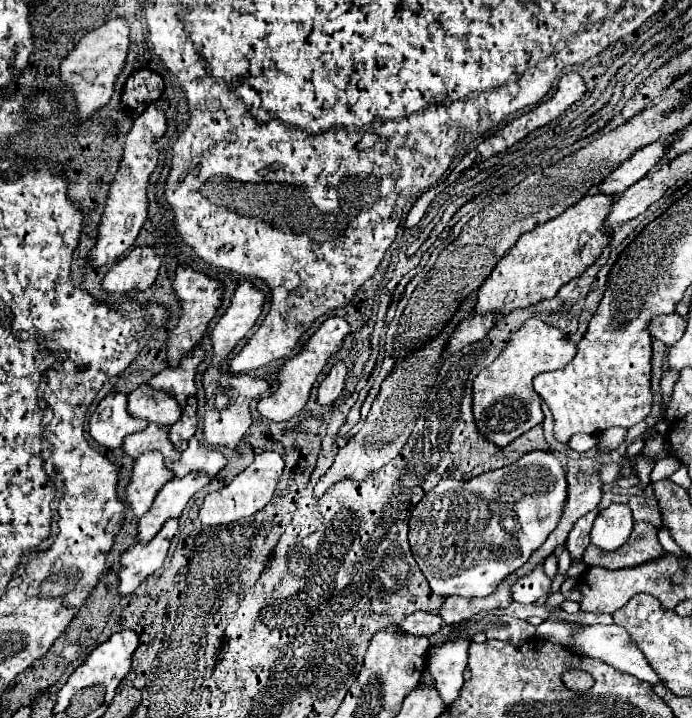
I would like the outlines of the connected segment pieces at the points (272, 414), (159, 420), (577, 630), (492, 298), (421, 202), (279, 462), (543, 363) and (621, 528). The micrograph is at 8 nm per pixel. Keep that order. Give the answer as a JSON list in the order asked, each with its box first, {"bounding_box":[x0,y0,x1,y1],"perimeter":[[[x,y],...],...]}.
[{"bounding_box":[257,317,349,421],"perimeter":[[[329,317],[329,319],[325,319],[321,323],[321,327],[307,339],[305,349],[301,349],[295,357],[287,359],[281,365],[279,375],[277,375],[277,389],[273,391],[271,397],[257,401],[257,411],[265,419],[271,419],[271,421],[289,421],[289,419],[293,419],[305,407],[317,375],[323,371],[329,355],[333,355],[339,349],[341,341],[343,341],[343,337],[347,333],[349,333],[349,325],[347,325],[347,321],[343,317]]]},{"bounding_box":[127,385,181,427],"perimeter":[[[147,385],[137,387],[129,395],[127,411],[135,419],[145,419],[145,421],[161,425],[161,427],[171,427],[181,417],[181,407],[171,395],[153,391]]]},{"bounding_box":[537,623,661,685],"perimeter":[[[541,623],[537,627],[537,639],[545,639],[551,643],[561,643],[565,649],[571,649],[579,655],[591,657],[591,659],[599,659],[603,663],[607,663],[609,667],[629,673],[641,681],[647,681],[651,685],[659,683],[661,677],[657,673],[653,673],[653,667],[649,667],[645,655],[635,647],[635,643],[631,641],[629,633],[619,627],[619,625],[579,625],[579,623]]]},{"bounding_box":[473,193,613,315],"perimeter":[[[603,193],[585,195],[585,199],[565,209],[559,217],[521,235],[519,241],[503,255],[499,267],[495,267],[485,279],[485,283],[479,287],[473,311],[483,315],[509,315],[515,309],[529,307],[543,299],[555,297],[561,285],[579,277],[609,243],[609,235],[603,227],[603,221],[609,213],[611,199],[613,197]]]},{"bounding_box":[405,187,439,228],"perimeter":[[[432,187],[426,192],[422,193],[406,218],[405,226],[407,228],[412,228],[419,223],[419,221],[425,215],[429,204],[436,198],[438,194],[439,191],[438,189],[435,189],[435,187]]]},{"bounding_box":[199,453,283,527],"perimeter":[[[259,453],[255,457],[255,461],[245,469],[241,471],[229,485],[225,485],[223,489],[215,491],[215,493],[209,493],[199,509],[199,519],[203,525],[211,527],[211,525],[229,525],[237,519],[245,519],[245,517],[251,517],[255,515],[259,509],[263,509],[269,499],[273,497],[275,493],[275,487],[277,487],[277,481],[283,473],[283,459],[279,453]]]},{"bounding_box":[473,317,577,447],"perimeter":[[[535,317],[511,335],[509,343],[511,345],[507,345],[505,351],[473,381],[473,417],[477,431],[497,447],[509,445],[515,437],[543,421],[539,395],[533,391],[533,377],[543,371],[565,367],[577,351],[569,339],[563,339],[559,329]]]},{"bounding_box":[591,503,633,551],"perimeter":[[[611,503],[603,509],[591,529],[591,543],[599,549],[613,551],[621,547],[633,529],[633,515],[631,507],[625,503]]]}]

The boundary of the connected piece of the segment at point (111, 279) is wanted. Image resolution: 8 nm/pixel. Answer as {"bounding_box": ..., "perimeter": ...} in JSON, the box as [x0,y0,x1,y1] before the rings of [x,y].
{"bounding_box":[103,247,161,293],"perimeter":[[[135,247],[127,257],[115,263],[103,277],[103,289],[107,293],[145,291],[153,285],[161,259],[151,247]]]}

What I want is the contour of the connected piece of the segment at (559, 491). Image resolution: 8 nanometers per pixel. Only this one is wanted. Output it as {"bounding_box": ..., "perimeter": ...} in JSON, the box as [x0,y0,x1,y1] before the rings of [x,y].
{"bounding_box":[409,451,565,597],"perimeter":[[[533,451],[523,459],[497,469],[481,473],[469,481],[443,479],[431,489],[413,509],[409,521],[409,543],[413,557],[423,571],[433,593],[441,597],[485,597],[495,589],[501,579],[527,563],[529,555],[547,539],[549,531],[555,529],[561,509],[565,505],[565,471],[561,463],[549,451]]]}

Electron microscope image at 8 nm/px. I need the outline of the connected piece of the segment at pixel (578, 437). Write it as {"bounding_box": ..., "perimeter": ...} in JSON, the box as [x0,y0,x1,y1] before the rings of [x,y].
{"bounding_box":[569,433,598,452],"perimeter":[[[583,433],[575,434],[569,440],[569,447],[577,452],[586,452],[592,449],[598,441],[598,436],[596,435],[587,435]]]}

